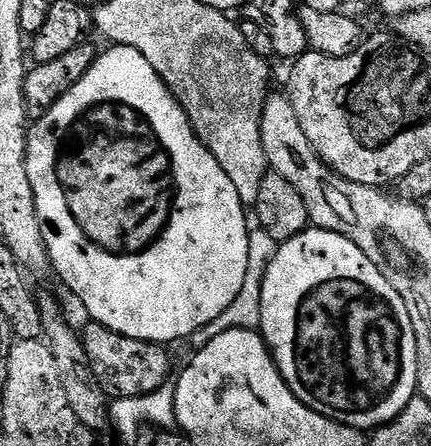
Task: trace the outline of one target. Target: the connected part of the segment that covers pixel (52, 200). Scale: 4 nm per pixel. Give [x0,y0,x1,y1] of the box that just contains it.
[26,45,251,344]

